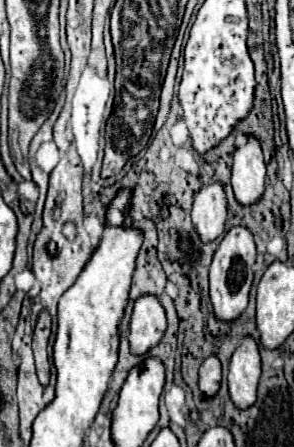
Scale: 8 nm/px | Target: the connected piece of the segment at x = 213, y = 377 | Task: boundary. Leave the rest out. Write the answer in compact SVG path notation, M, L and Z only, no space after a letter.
M209 355L201 369L199 369L199 385L201 385L201 391L205 393L205 397L213 397L219 389L219 381L221 381L221 361L217 359L217 355Z

